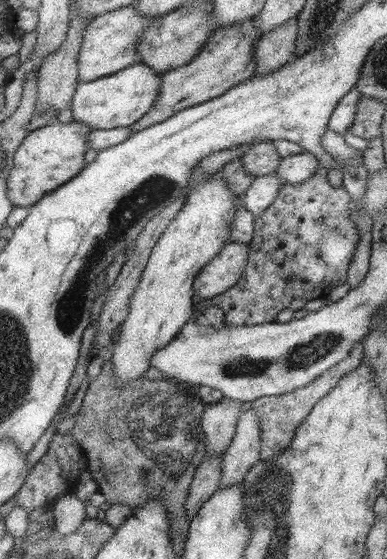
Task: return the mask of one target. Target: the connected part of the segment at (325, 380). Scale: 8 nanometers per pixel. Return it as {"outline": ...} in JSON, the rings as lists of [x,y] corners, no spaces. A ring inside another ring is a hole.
{"outline":[[[357,341],[357,343],[353,343],[353,347],[349,349],[347,357],[329,367],[325,372],[317,375],[309,385],[301,386],[288,393],[280,394],[279,396],[256,398],[250,409],[253,410],[253,412],[257,414],[257,418],[259,418],[259,459],[269,461],[275,454],[282,452],[286,446],[289,445],[289,441],[291,441],[297,425],[299,425],[299,423],[307,417],[309,411],[311,411],[311,407],[339,382],[343,374],[355,370],[355,368],[359,366],[363,355],[363,345],[361,345],[361,341]]]}

